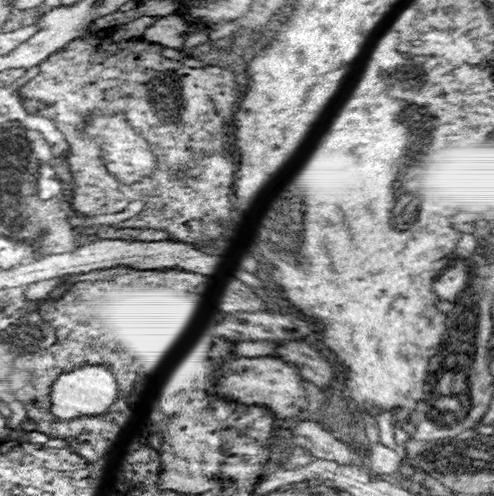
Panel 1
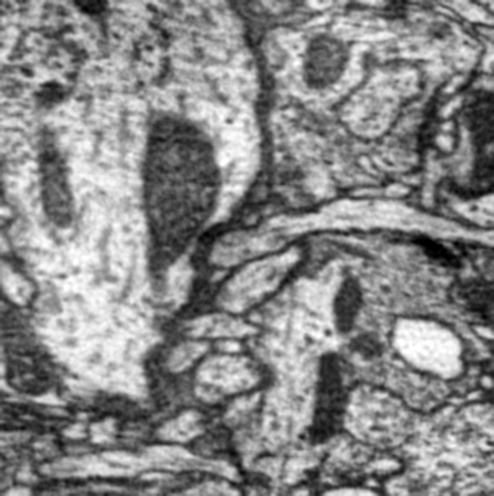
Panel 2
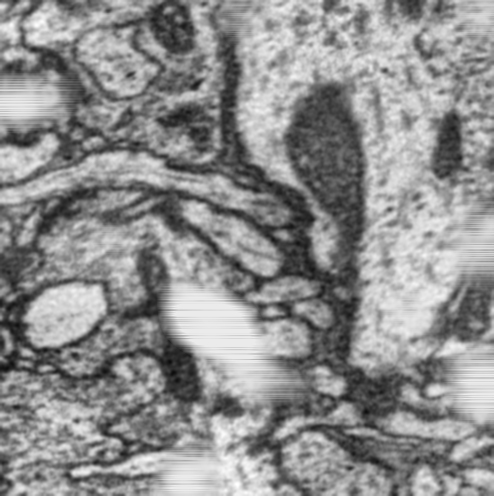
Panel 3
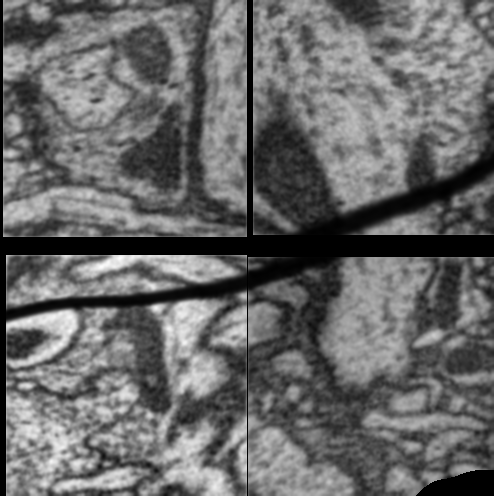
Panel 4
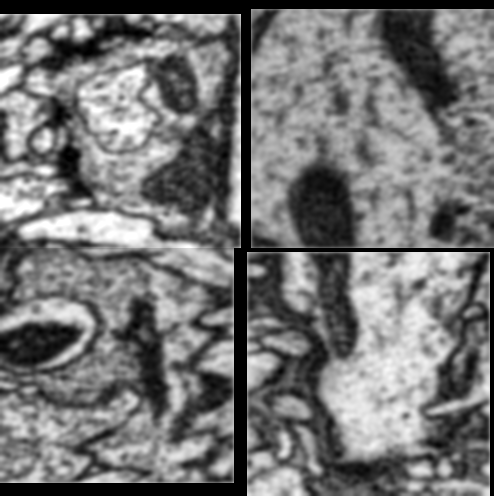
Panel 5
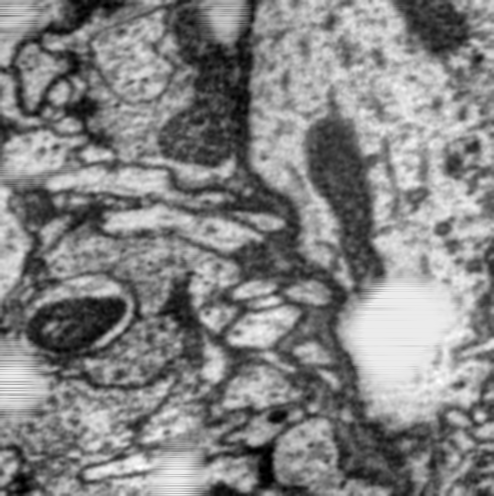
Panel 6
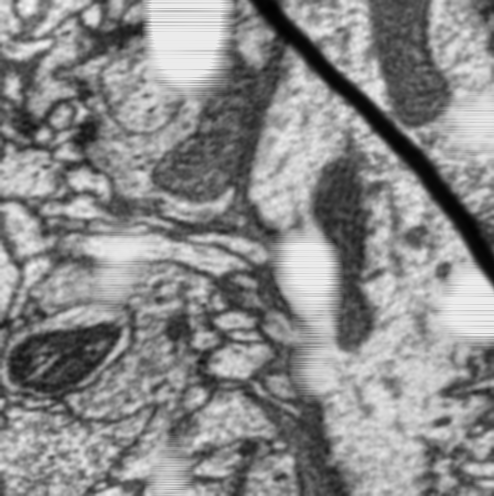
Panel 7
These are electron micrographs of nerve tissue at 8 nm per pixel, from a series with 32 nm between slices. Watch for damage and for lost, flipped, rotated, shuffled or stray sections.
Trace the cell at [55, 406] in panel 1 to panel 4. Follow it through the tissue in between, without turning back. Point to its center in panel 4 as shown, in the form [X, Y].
[53, 323]

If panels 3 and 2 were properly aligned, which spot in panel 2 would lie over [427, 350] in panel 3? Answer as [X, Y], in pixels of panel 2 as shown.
[73, 400]

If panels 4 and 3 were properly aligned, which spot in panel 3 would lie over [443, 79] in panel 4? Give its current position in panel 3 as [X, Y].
[473, 70]

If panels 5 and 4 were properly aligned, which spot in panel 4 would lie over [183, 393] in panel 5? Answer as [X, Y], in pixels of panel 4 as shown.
[182, 380]

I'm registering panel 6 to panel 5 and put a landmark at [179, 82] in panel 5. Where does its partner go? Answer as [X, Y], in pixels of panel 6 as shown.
[192, 31]

